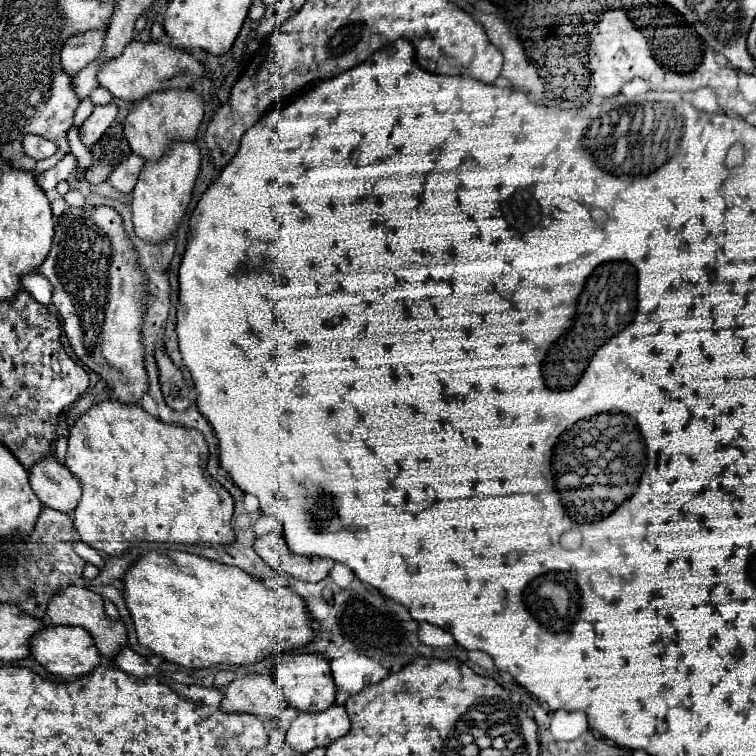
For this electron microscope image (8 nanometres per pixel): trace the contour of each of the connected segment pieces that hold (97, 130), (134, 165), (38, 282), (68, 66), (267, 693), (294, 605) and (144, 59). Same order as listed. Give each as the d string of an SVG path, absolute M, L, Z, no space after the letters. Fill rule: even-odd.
M115 104L95 106L93 114L85 120L85 124L79 130L81 142L91 150L95 146L95 142L103 136L103 132L113 124L115 116L117 116L117 106Z
M131 154L125 162L121 162L117 166L117 170L113 170L109 184L119 190L121 194L131 194L133 186L137 184L137 174L141 172L141 166L145 164L145 160L137 154Z
M39 272L23 276L23 290L27 290L37 302L41 302L45 306L51 302L51 296L53 296L51 282L45 276L41 276Z
M107 28L101 30L91 30L85 34L71 36L61 52L61 64L67 74L77 74L83 70L89 62L97 60L101 50L103 50L103 40L105 40Z
M249 674L233 680L225 686L221 702L223 712L245 712L263 720L277 718L285 706L279 686L265 674Z
M163 550L163 552L147 552L143 554L133 566L131 570L125 574L125 602L127 602L127 608L133 616L133 622L135 622L135 628L137 628L137 638L139 642L153 650L155 654L163 656L165 660L169 662L175 662L175 664L181 664L181 666L187 666L187 668L209 668L209 666L215 666L215 664L233 664L233 666L249 666L249 664L257 664L269 656L281 656L281 654L287 654L295 648L301 648L301 646L307 646L309 642L313 642L313 636L315 636L315 630L311 628L309 624L309 614L307 614L307 606L305 606L305 600L295 594L291 588L269 588L265 586L261 580L245 574L241 568L235 568L235 566L227 566L227 564L219 564L219 562L213 562L213 560L207 560L207 558L201 558L201 556L195 556L195 554L187 554L187 552L177 552L177 550Z
M131 42L119 58L105 62L105 66L99 72L99 82L115 98L121 98L133 104L157 90L193 88L193 84L201 76L203 76L203 64L185 50L175 50L169 44L161 44L161 42L159 44L157 42L147 42L147 44Z

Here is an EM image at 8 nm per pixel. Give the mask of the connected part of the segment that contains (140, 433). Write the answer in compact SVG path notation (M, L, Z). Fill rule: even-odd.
M105 400L91 406L69 430L65 466L81 484L81 500L73 512L79 540L109 556L125 554L133 542L179 542L221 544L235 542L231 528L233 498L207 474L207 444L201 432L159 422L141 406L121 406Z

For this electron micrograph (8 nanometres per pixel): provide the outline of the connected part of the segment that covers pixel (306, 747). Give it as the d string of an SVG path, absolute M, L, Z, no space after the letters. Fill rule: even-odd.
M331 706L321 714L299 714L291 722L287 732L287 744L299 754L307 754L315 748L327 748L337 738L349 732L349 718L343 706Z

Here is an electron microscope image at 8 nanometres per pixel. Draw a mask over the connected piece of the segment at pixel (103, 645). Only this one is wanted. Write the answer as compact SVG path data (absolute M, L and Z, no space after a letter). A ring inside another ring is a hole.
M69 586L61 592L57 592L51 602L49 602L49 608L47 608L47 616L49 616L49 622L55 624L55 626L81 626L85 628L99 652L103 654L103 658L107 660L113 660L117 656L117 652L127 646L127 630L125 630L125 624L121 620L111 620L107 614L105 614L105 608L103 608L103 598L83 586Z

